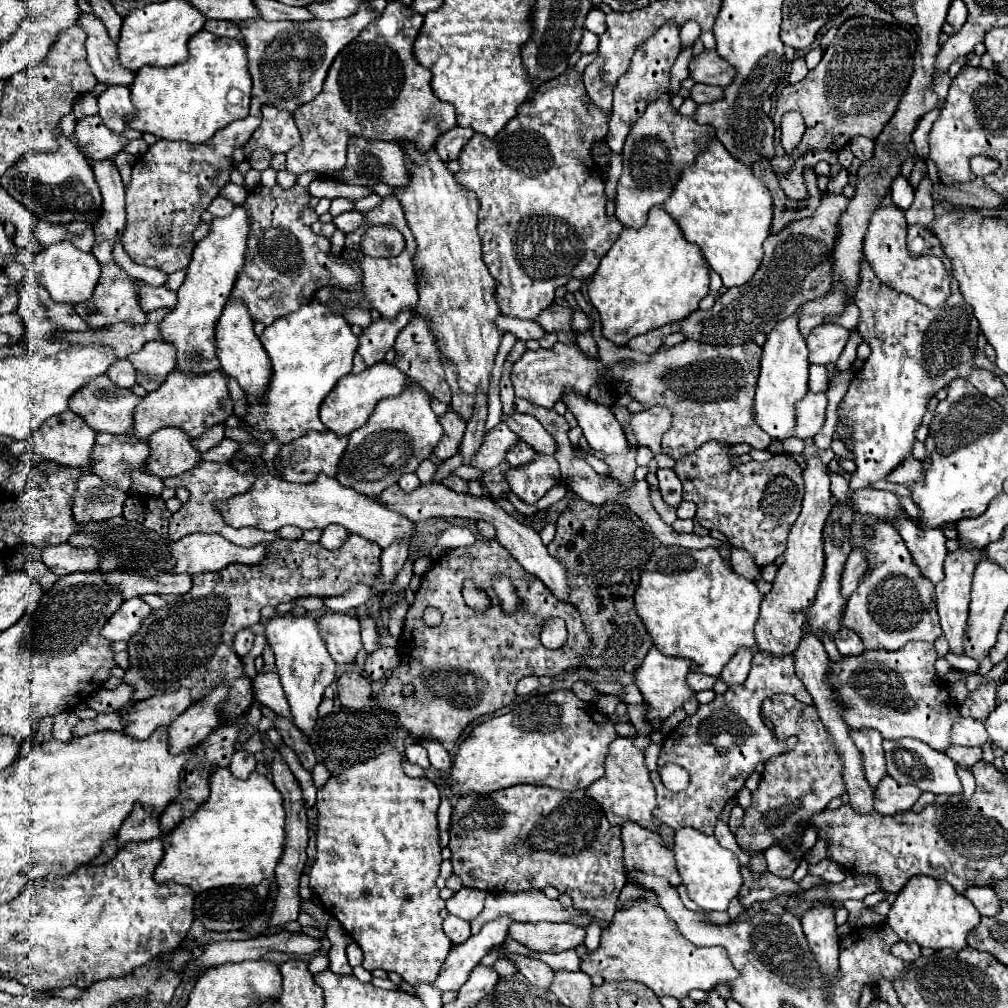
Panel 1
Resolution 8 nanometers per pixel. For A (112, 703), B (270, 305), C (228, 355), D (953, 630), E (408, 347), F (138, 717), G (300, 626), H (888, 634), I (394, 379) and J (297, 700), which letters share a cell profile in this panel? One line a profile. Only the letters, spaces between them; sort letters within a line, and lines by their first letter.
A
B
C
D
E
F
G J
H
I

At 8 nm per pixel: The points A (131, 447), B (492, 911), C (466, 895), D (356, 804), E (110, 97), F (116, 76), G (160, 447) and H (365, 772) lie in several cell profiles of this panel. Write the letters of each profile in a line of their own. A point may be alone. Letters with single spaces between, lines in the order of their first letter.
A
B
C
D H
E
F
G

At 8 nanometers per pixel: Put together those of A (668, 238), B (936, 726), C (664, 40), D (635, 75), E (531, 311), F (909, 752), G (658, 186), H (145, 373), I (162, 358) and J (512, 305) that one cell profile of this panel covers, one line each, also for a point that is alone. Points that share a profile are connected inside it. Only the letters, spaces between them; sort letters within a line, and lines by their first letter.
A
B
C D
E J
F
G
H I

